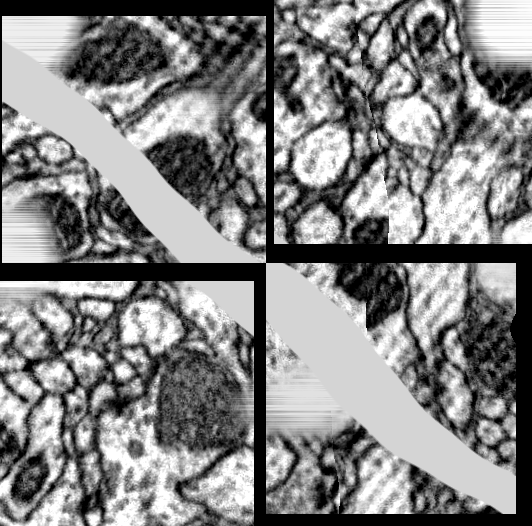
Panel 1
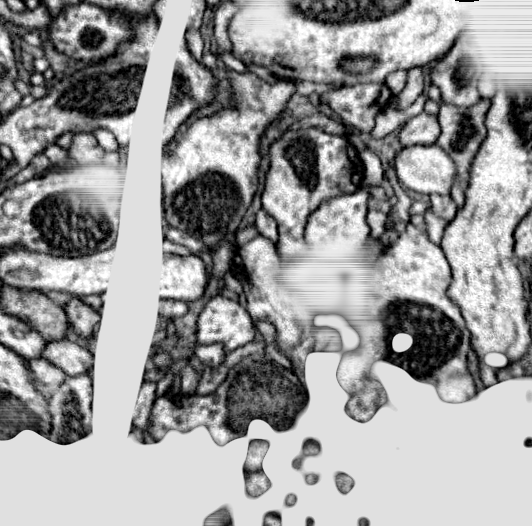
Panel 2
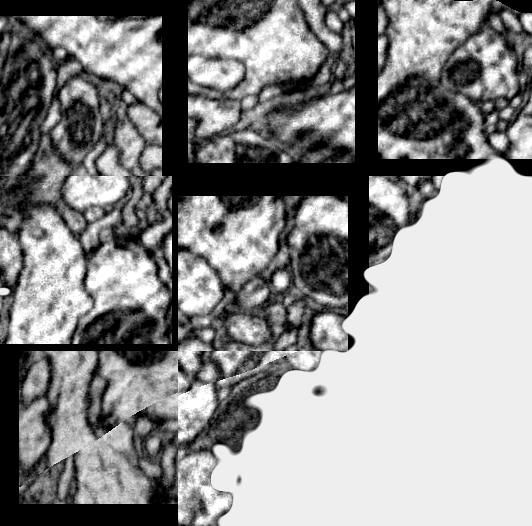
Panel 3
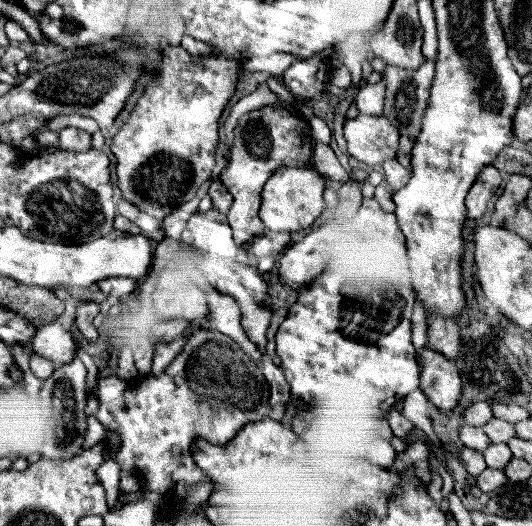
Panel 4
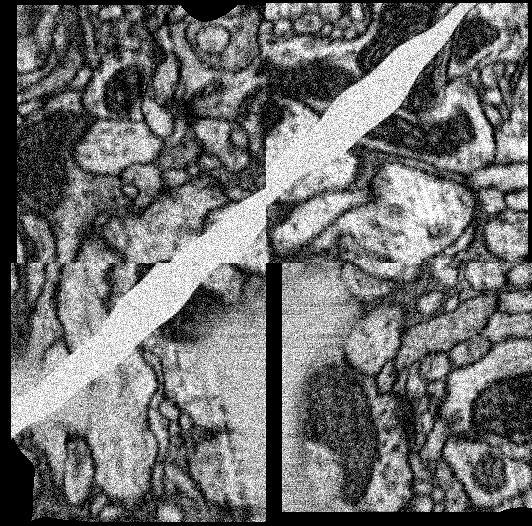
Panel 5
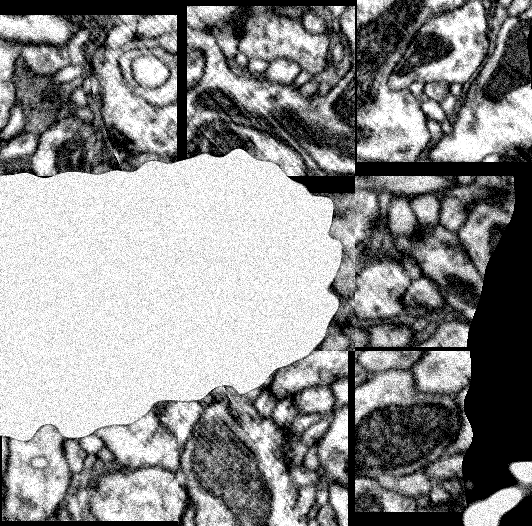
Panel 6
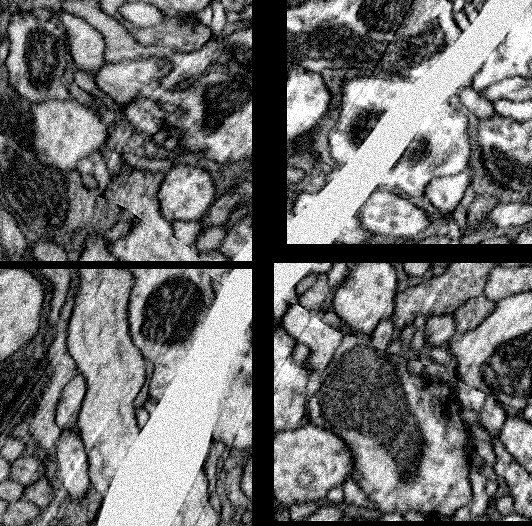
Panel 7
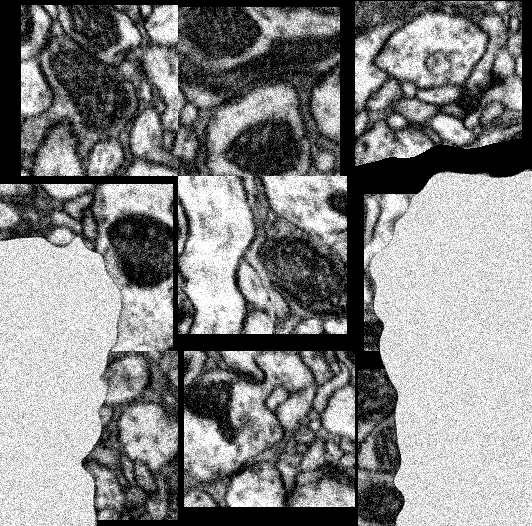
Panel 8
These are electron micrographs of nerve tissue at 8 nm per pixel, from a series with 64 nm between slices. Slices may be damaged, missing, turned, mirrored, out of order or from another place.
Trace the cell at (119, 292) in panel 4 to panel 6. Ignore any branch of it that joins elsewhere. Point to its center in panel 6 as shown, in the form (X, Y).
(337, 345)

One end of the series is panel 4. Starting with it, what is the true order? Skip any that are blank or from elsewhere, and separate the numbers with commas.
4, 2, 1, 3, 8, 7, 5, 6

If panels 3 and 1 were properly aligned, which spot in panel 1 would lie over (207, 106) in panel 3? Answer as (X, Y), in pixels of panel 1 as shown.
(329, 18)

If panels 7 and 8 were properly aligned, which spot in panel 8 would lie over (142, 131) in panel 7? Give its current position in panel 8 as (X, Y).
(292, 427)

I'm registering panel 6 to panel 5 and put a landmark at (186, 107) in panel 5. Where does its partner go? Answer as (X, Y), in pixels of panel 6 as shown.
(120, 136)

